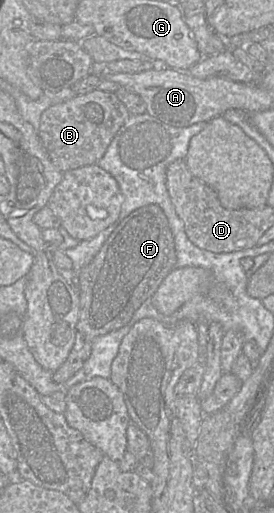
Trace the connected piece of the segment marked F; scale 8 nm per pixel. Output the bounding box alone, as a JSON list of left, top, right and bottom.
[53,204,176,383]

